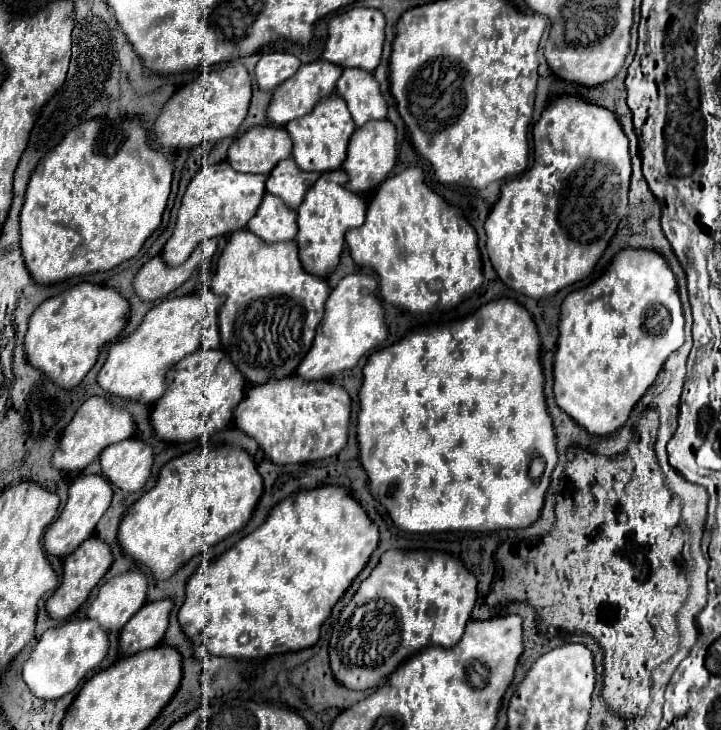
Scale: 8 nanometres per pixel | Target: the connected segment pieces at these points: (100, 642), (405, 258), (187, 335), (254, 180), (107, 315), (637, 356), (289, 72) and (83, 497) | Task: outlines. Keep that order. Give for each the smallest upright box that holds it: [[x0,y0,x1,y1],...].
[[23,620,107,700],[345,168,483,314],[97,290,221,406],[163,162,267,268],[25,282,129,390],[553,250,683,436],[255,52,301,90],[43,474,111,556]]

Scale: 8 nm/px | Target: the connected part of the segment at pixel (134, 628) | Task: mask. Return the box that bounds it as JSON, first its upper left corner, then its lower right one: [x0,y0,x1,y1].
[119,600,173,656]

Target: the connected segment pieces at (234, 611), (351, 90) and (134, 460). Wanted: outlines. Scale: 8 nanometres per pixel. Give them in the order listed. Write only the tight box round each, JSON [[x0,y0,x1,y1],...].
[[179,486,377,660],[335,68,387,126],[99,438,153,494]]

